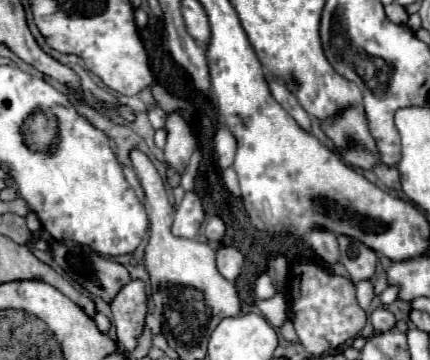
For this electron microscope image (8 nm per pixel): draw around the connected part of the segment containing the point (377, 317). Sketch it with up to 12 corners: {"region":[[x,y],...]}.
{"region":[[377,308],[371,314],[371,324],[377,332],[395,328],[395,316]]}

